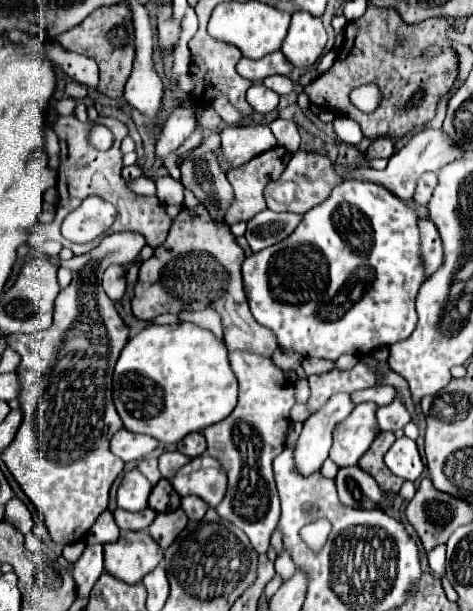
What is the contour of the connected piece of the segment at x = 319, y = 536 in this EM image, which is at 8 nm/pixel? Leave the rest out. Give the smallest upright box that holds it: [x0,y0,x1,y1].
[300,526,330,550]

